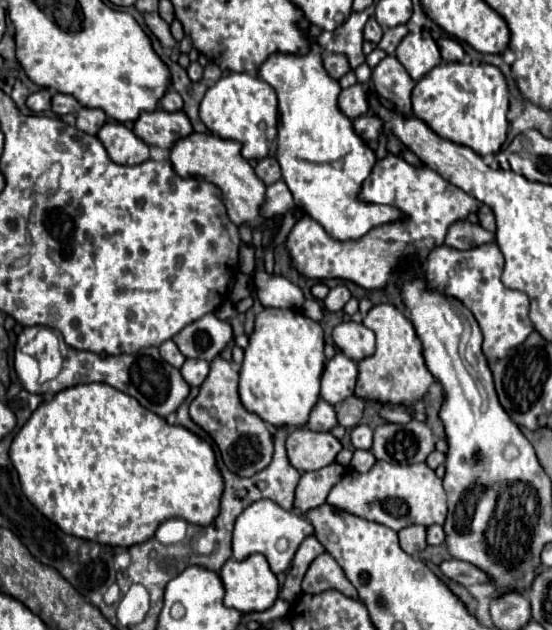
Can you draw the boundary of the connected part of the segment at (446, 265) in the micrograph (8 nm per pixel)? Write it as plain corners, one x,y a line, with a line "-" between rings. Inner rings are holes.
495,243
471,247
467,251
439,245
427,255
423,267
431,289
437,289
439,293
449,297
457,297
465,307
473,311
485,337
483,353
489,365
493,365
497,359
503,359
511,347
523,343
531,335
533,323
529,319
529,297
521,291
507,289
501,283
503,255

